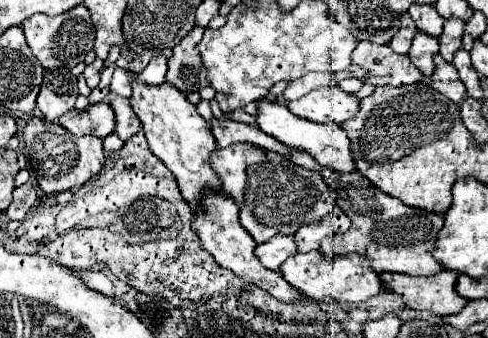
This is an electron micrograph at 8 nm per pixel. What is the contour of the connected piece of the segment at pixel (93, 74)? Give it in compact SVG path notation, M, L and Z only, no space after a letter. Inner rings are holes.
M95 59L95 61L93 61L91 65L87 65L85 71L83 71L83 75L85 75L85 79L87 79L87 85L89 85L91 89L95 89L97 83L99 83L99 71L101 71L101 67L103 67L103 61L101 61L101 59Z

